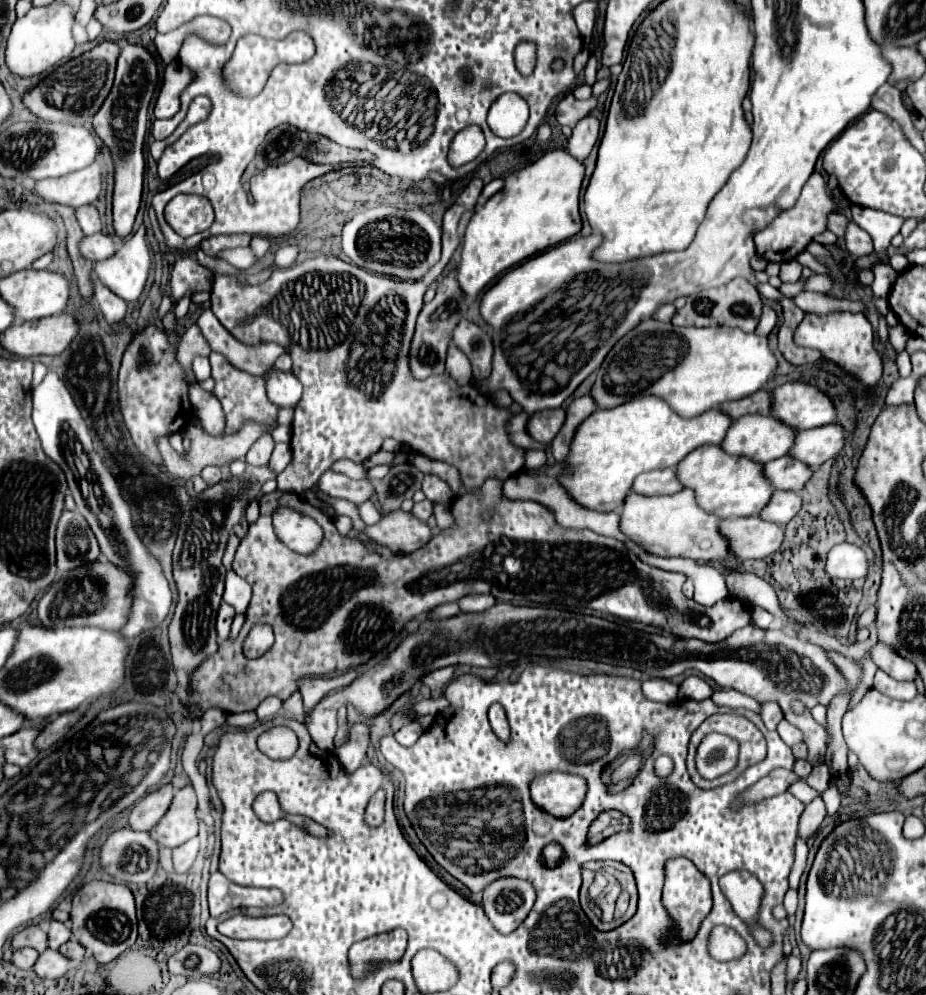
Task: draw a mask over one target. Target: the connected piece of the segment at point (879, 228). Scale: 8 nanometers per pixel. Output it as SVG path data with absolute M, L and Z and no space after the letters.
M851 204L851 218L865 232L869 232L869 236L873 238L875 254L879 256L879 260L883 264L887 264L889 262L887 248L891 244L891 238L895 234L899 234L903 218L893 216L893 214L885 214L881 210L871 210L871 208L863 208L863 206L855 206L855 204Z

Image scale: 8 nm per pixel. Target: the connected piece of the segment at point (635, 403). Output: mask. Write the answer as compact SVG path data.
M639 396L617 408L595 410L575 432L567 458L569 474L559 482L585 508L619 512L625 494L641 472L677 466L691 450L703 444L721 444L733 424L731 416L711 408L695 418L683 418L657 396Z

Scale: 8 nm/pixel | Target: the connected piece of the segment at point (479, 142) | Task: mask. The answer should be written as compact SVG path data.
M467 126L463 128L451 142L449 150L449 162L451 166L461 166L465 162L471 162L485 146L485 138L481 128L477 126Z

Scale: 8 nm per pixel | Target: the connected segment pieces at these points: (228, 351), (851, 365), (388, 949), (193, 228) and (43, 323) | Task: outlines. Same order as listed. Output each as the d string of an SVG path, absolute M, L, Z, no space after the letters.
M203 310L203 314L197 320L203 336L207 338L211 350L223 354L231 364L235 364L239 370L251 372L251 374L263 374L267 366L271 366L283 352L285 348L281 348L279 344L259 344L257 348L241 344L235 336L231 336L221 322L217 320L217 316L213 316L211 310Z
M835 312L825 316L805 314L803 322L797 326L795 344L801 348L815 348L823 352L825 358L843 366L847 372L857 376L869 388L873 388L883 374L881 358L873 348L873 328L863 314L853 314L853 312Z
M401 928L355 942L349 950L351 976L367 976L375 972L381 964L401 960L405 948L407 948L407 932Z
M179 194L165 206L164 216L179 236L193 236L213 224L213 206L205 196Z
M63 312L49 318L13 324L1 334L1 344L11 354L23 358L41 354L57 356L73 342L73 336L77 336L77 332L77 316L67 316L67 312Z

